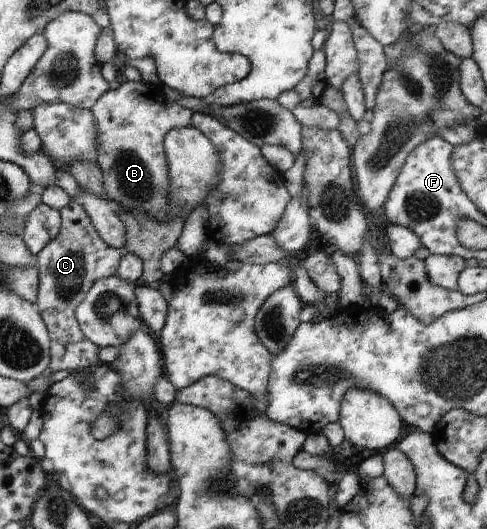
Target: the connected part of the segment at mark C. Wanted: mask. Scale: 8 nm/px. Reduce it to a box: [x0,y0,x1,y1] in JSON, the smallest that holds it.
[34,200,124,373]

